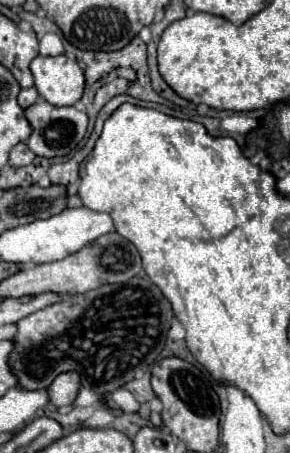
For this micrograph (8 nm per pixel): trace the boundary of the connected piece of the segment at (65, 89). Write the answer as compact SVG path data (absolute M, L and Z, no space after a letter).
M38 55L30 63L34 77L34 87L40 97L54 107L74 105L84 91L84 71L78 61L68 59L66 55L42 57Z

